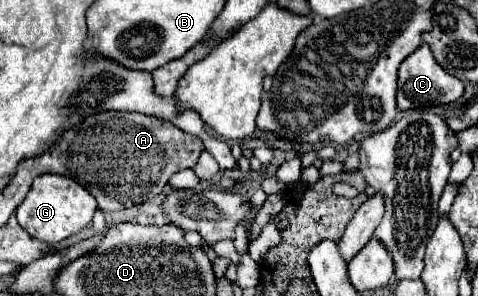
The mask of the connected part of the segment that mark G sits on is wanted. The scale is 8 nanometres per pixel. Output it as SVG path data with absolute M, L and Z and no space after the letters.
M42 174L34 178L30 192L26 194L24 202L16 208L16 218L32 238L54 246L60 240L86 228L92 222L94 212L96 212L96 200L76 180L58 174Z

